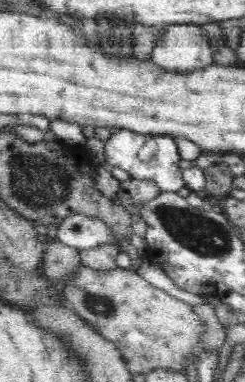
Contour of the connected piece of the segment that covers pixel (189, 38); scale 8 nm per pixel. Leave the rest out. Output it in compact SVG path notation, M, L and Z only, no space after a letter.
M170 24L157 38L150 58L166 70L190 72L213 63L212 44L201 24Z

